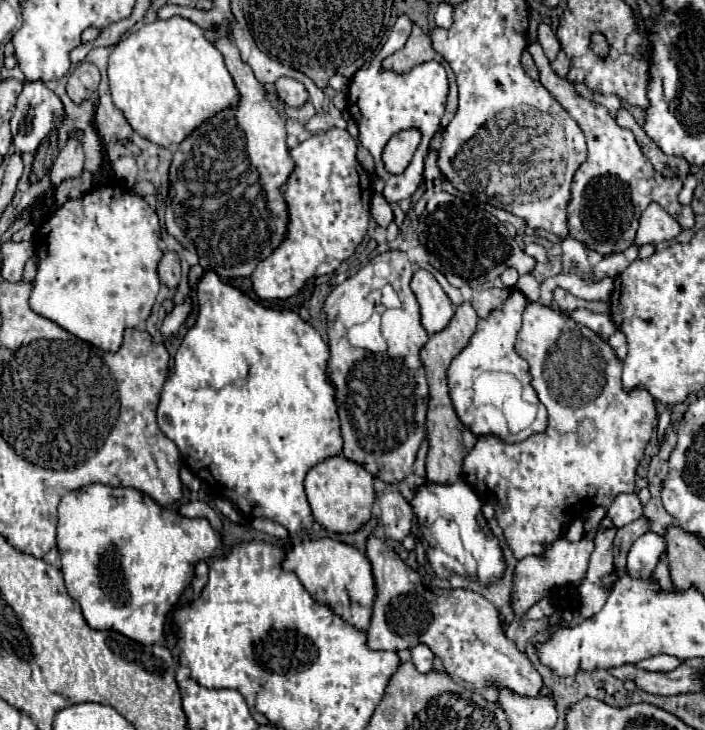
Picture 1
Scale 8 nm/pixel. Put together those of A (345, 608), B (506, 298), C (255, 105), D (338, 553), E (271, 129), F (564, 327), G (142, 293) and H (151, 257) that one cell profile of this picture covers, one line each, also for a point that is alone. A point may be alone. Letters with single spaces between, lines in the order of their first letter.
A D
B
C E
F
G H

